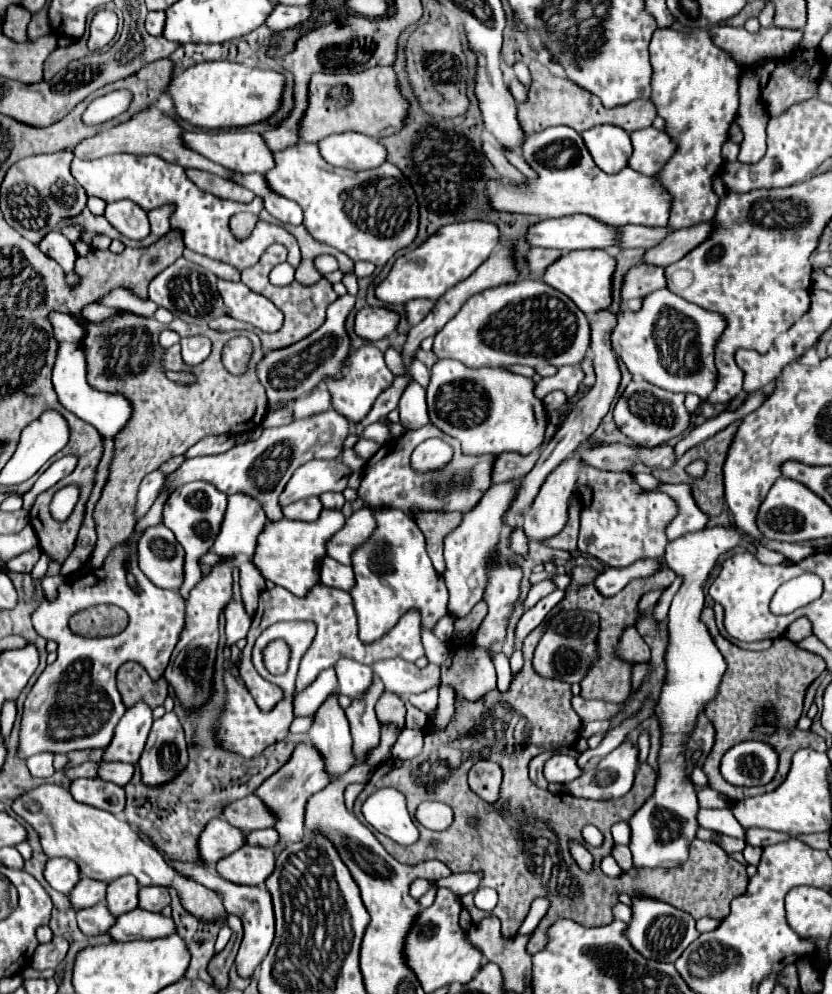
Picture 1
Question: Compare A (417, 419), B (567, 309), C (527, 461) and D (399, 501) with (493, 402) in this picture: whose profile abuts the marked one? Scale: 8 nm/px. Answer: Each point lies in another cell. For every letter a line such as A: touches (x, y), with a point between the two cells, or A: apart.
A: touches (427, 406)
B: touches (473, 367)
C: touches (518, 452)
D: touches (459, 442)

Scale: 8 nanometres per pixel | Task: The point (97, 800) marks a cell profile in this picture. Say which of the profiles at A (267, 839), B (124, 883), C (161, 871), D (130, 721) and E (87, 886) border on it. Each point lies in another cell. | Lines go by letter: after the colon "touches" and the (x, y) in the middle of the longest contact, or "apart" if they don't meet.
A: apart
B: apart
C: touches (93, 805)
D: apart
E: apart

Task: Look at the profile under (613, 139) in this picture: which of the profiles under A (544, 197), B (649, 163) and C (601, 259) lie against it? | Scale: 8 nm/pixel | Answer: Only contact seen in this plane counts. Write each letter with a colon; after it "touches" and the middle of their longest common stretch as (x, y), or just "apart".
A: touches (594, 160)
B: touches (632, 149)
C: apart

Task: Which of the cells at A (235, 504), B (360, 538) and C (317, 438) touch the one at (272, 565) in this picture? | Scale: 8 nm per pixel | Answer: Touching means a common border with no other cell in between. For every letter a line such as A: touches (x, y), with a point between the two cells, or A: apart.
A: touches (257, 539)
B: touches (333, 535)
C: touches (275, 521)

